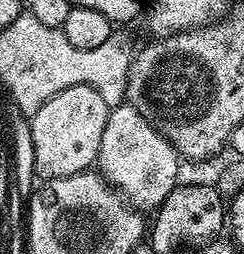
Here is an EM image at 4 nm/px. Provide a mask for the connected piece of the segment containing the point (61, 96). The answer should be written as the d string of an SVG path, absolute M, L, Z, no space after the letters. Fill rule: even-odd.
M85 84L73 85L45 101L29 119L36 176L60 179L88 170L99 158L108 110L100 93Z

